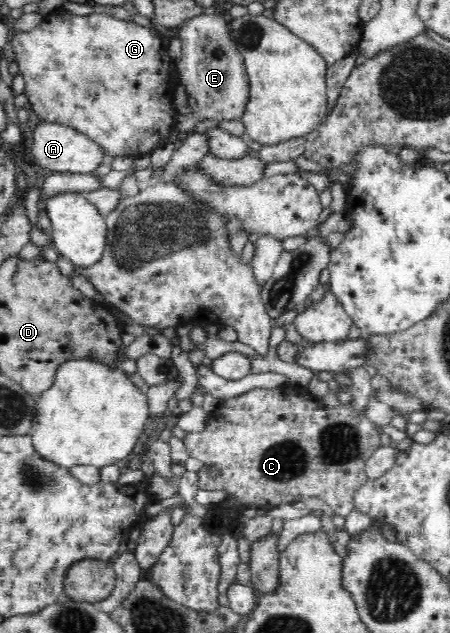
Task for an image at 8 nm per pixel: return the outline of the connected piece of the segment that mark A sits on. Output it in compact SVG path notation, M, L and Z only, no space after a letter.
M40 122L33 127L33 141L31 141L31 157L34 166L50 173L67 172L68 174L89 173L94 174L101 165L105 154L101 148L88 139L87 136L55 122Z

